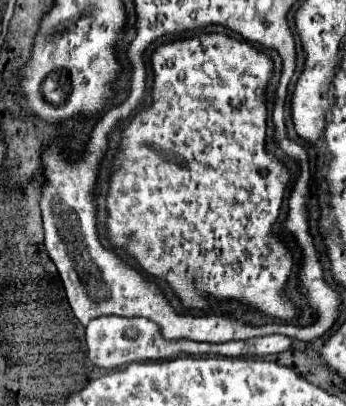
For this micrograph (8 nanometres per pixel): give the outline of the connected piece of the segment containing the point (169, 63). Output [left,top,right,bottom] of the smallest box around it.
[107,33,295,321]

